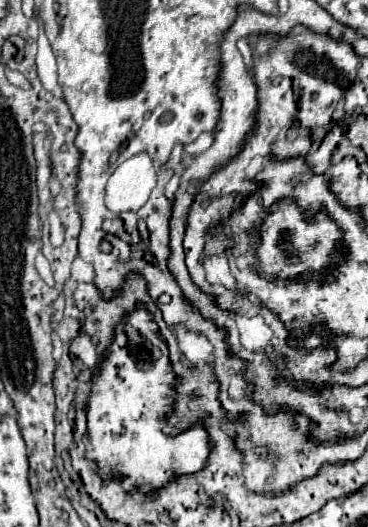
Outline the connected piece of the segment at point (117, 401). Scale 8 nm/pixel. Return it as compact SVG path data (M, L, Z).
M142 307L134 309L116 327L110 351L96 369L96 375L92 379L92 395L88 401L88 457L98 463L100 475L104 479L110 479L112 475L114 477L126 475L142 493L150 493L152 489L160 489L167 485L176 473L196 473L204 467L212 445L208 443L202 425L186 429L176 437L166 437L162 433L164 417L172 411L174 379L176 377L170 371L168 361L168 347L160 339L152 315Z

